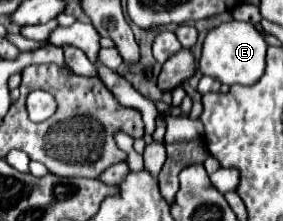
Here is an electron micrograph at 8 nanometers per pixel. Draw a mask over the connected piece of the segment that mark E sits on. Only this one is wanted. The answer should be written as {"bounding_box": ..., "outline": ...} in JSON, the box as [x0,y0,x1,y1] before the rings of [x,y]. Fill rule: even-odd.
{"bounding_box":[199,21,267,85],"outline":[[[227,21],[207,33],[203,43],[203,53],[199,59],[199,71],[203,75],[217,77],[225,85],[235,85],[235,83],[253,85],[259,81],[259,77],[265,71],[265,53],[267,53],[267,43],[251,23]]]}

